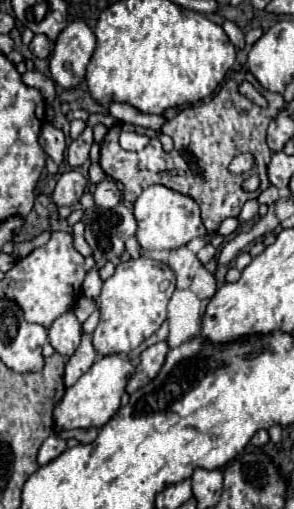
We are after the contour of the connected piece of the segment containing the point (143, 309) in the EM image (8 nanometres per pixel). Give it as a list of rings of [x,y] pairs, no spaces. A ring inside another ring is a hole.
[[[148,255],[124,261],[116,265],[116,273],[104,281],[100,295],[100,321],[92,333],[92,343],[98,353],[130,353],[148,335],[152,335],[166,319],[166,305],[176,289],[176,279],[170,267],[162,261],[154,261]]]

